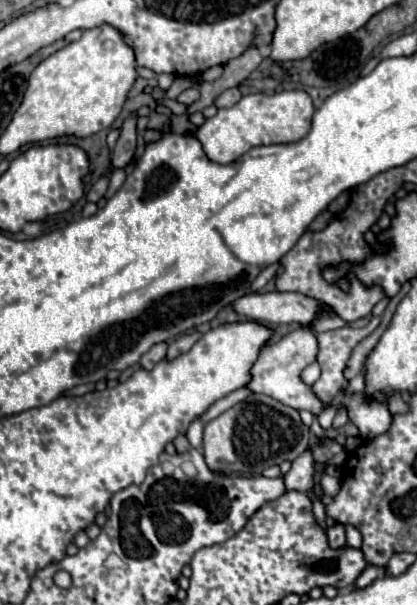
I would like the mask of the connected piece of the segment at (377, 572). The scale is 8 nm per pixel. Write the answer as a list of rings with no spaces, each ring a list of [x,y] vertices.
[[[370,565],[370,567],[366,567],[364,573],[356,579],[356,587],[366,587],[368,583],[372,583],[374,579],[384,577],[384,575],[386,575],[386,571],[384,571],[382,567],[374,567],[374,565]]]

